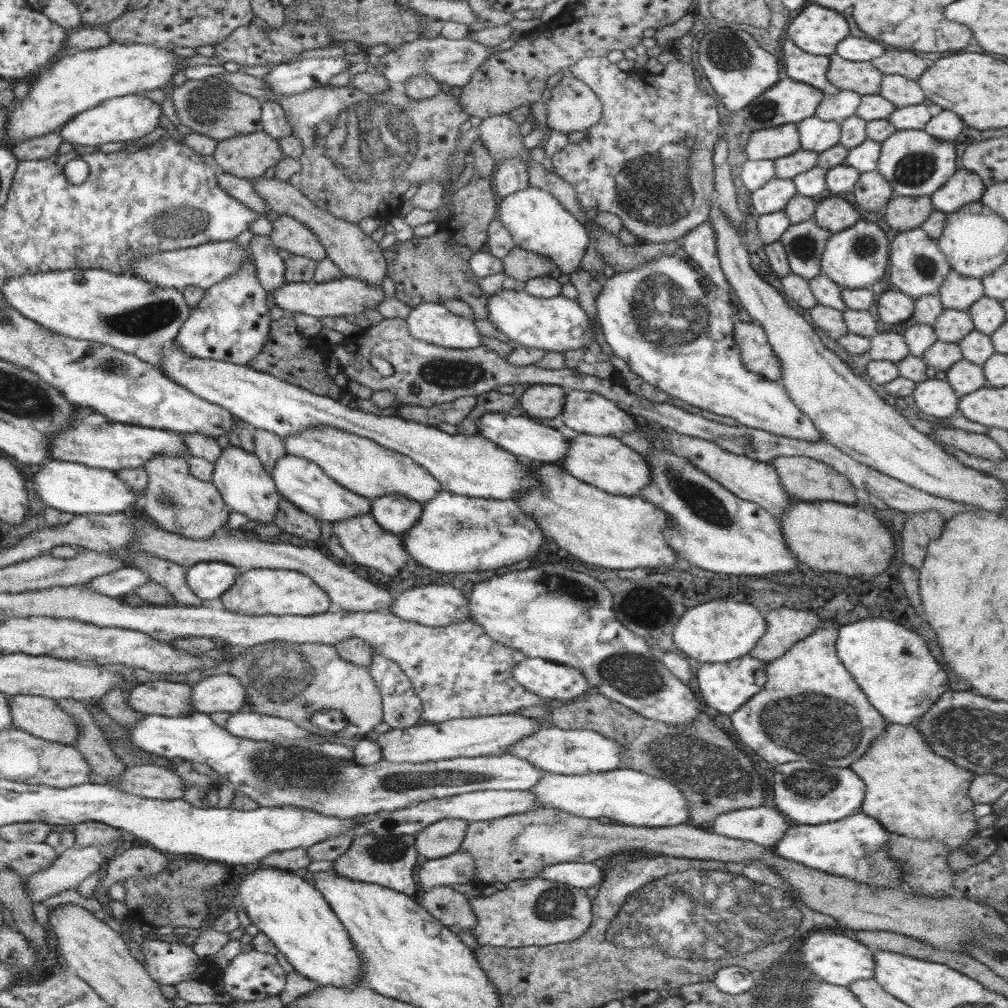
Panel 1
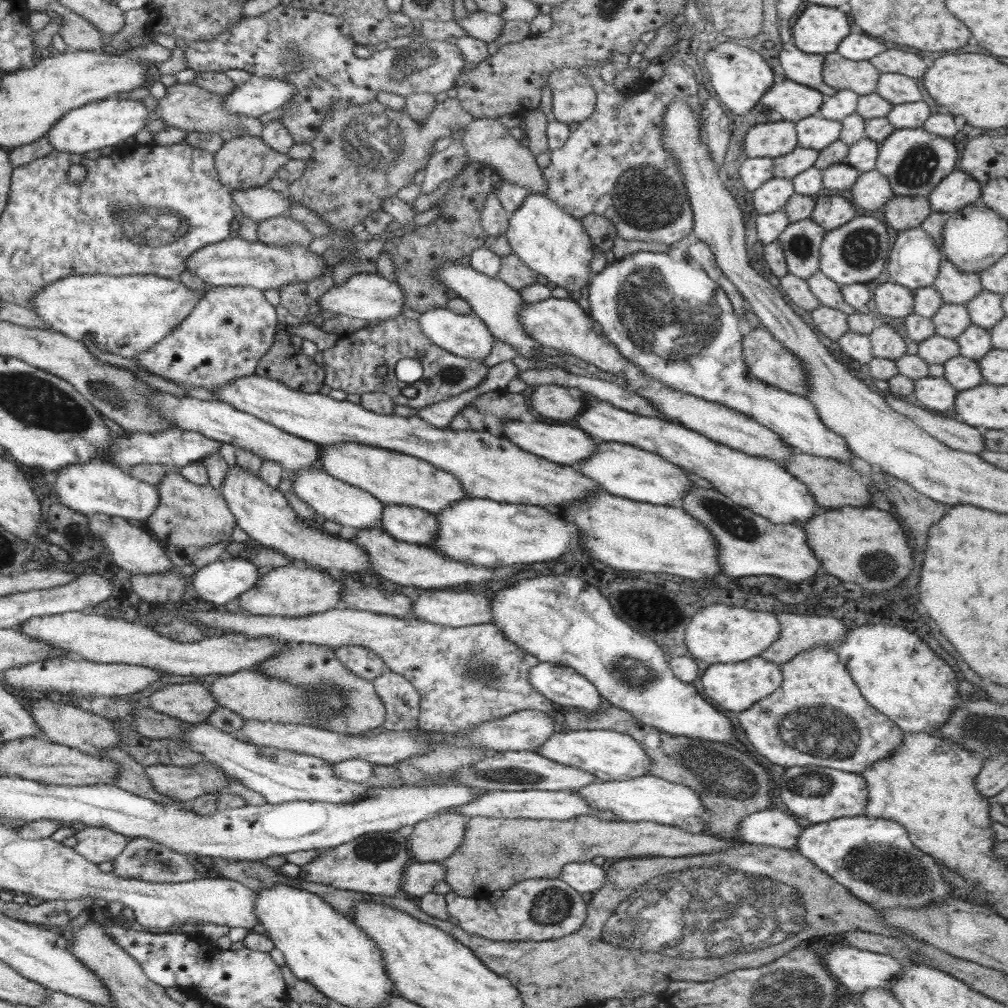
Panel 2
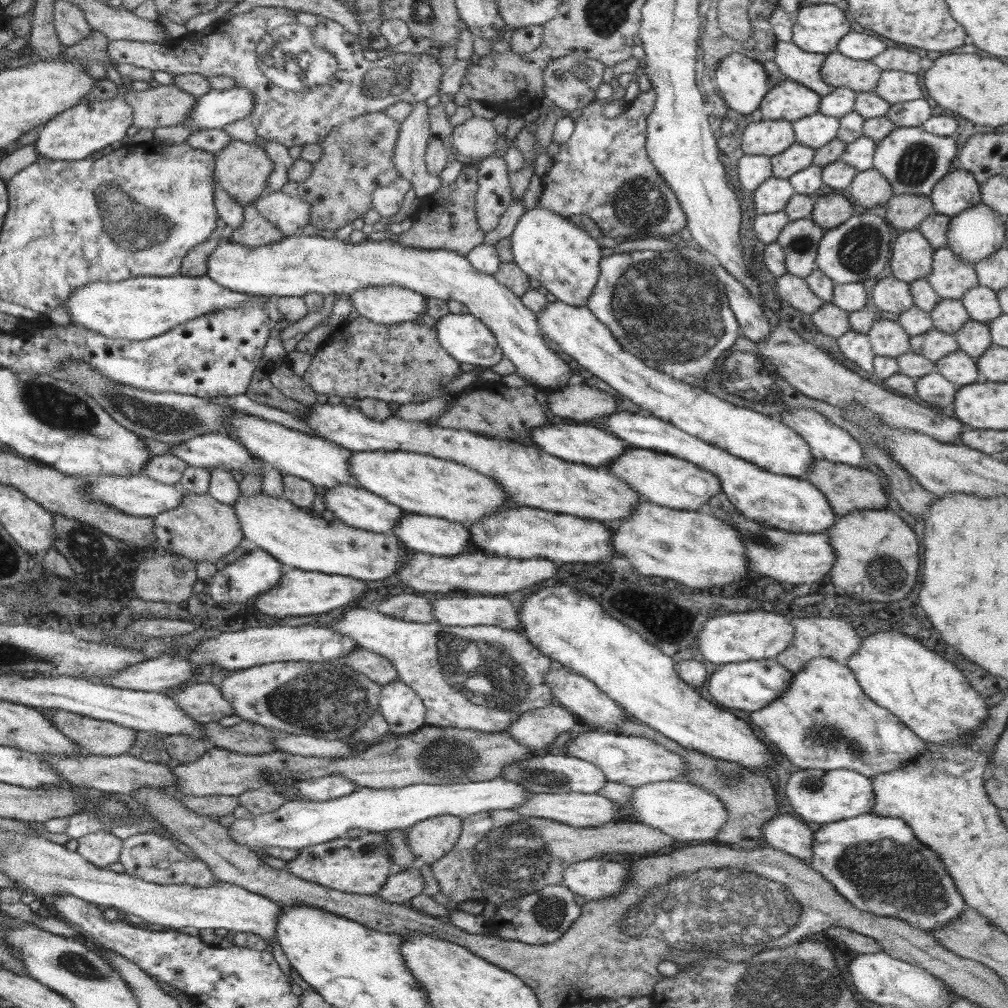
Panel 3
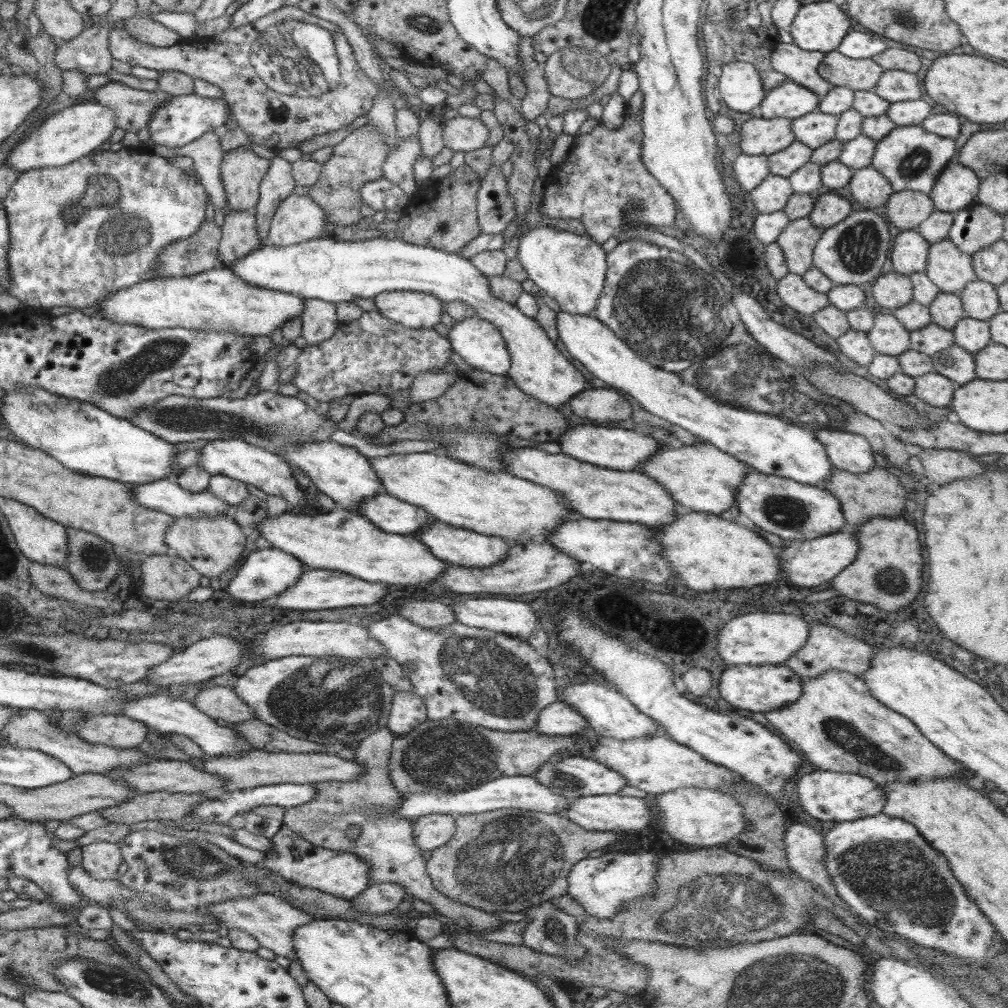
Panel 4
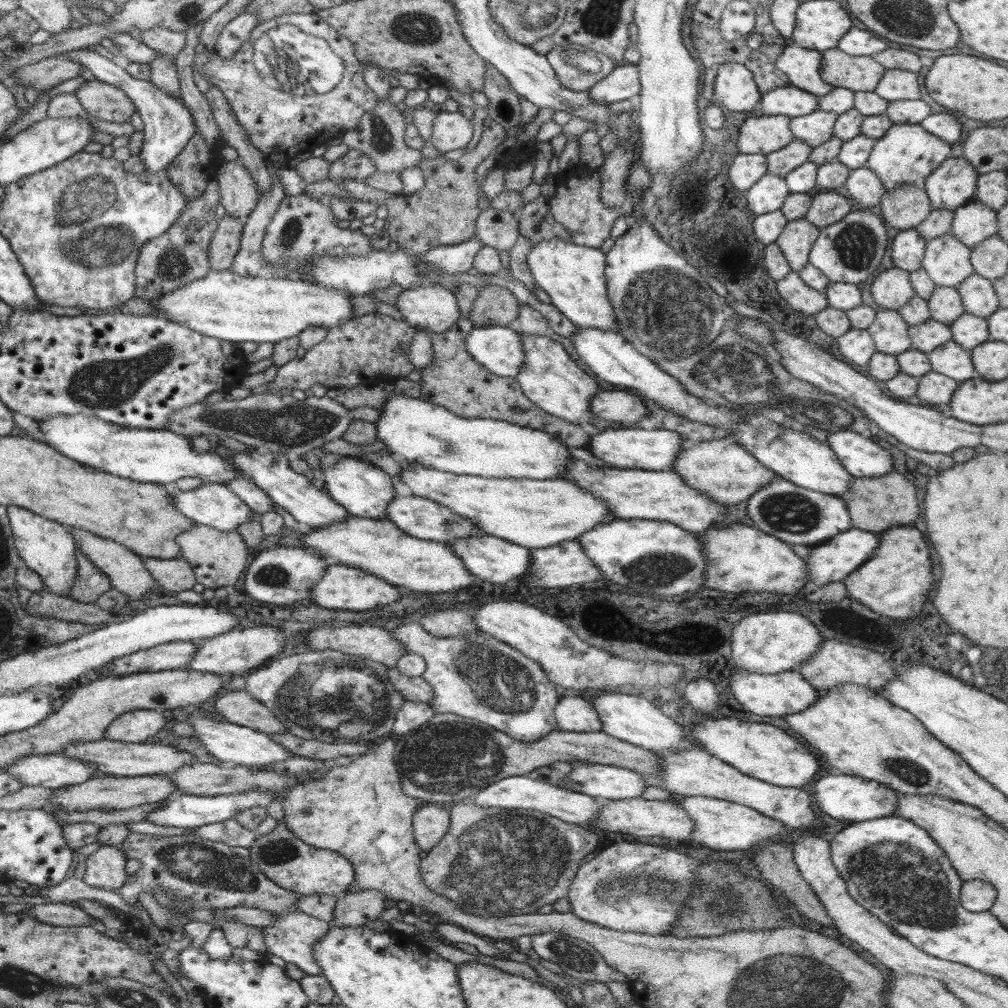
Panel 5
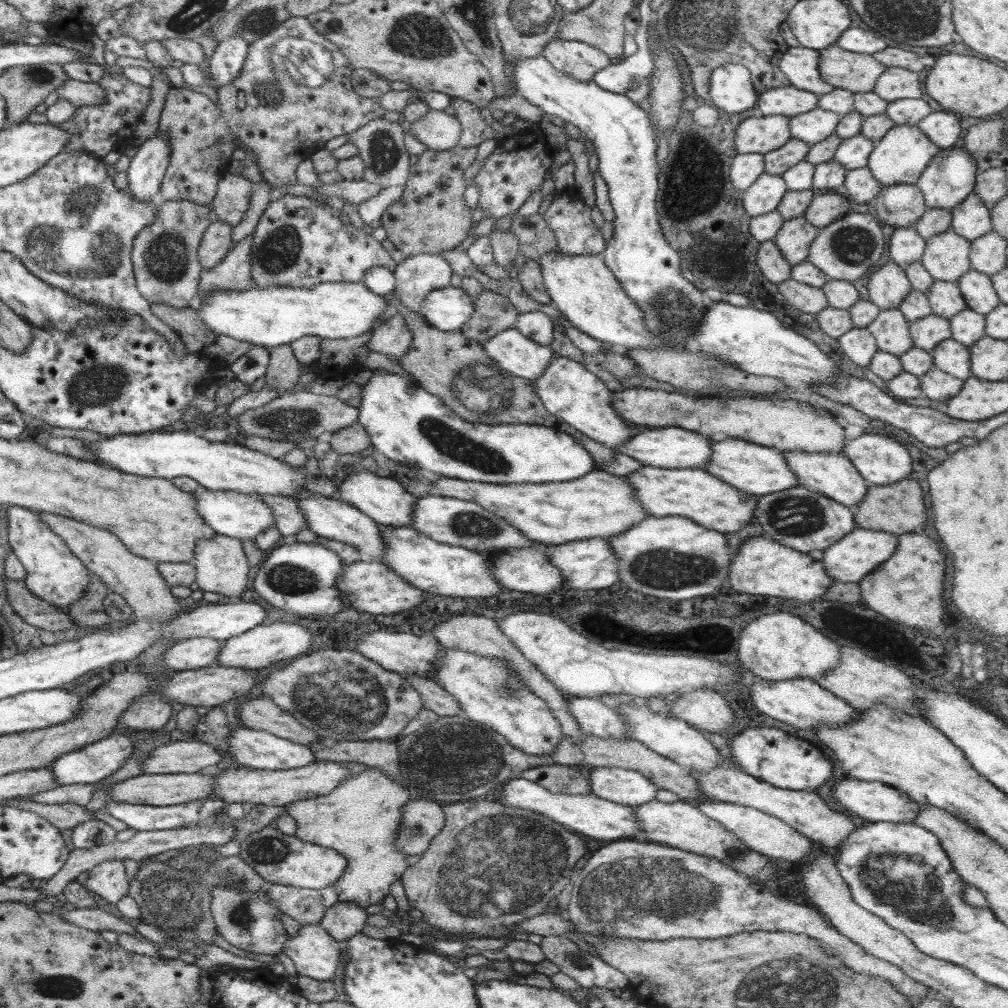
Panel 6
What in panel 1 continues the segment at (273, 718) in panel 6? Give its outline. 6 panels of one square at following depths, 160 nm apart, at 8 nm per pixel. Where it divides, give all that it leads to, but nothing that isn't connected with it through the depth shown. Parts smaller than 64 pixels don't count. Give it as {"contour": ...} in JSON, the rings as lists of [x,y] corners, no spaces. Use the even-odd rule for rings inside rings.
{"contour":[[[156,680],[146,684],[136,684],[129,690],[126,704],[144,715],[166,717],[188,717],[193,712],[190,705],[192,688],[178,682]]]}

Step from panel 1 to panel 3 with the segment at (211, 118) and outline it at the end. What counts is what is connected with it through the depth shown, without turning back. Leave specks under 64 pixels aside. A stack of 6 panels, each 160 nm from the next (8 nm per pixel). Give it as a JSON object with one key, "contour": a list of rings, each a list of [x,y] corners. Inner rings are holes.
{"contour":[[[175,84],[138,91],[129,87],[122,97],[133,110],[133,125],[153,129],[157,126],[184,124],[197,97],[180,90]]]}

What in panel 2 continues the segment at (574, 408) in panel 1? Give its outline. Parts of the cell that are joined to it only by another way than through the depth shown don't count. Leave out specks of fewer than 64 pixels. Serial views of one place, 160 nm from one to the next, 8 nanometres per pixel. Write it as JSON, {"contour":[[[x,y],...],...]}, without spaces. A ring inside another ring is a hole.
{"contour":[[[587,396],[587,406],[577,414],[580,430],[596,442],[621,442],[647,452],[658,454],[664,460],[681,466],[685,471],[706,478],[724,496],[740,507],[747,508],[774,524],[794,524],[803,527],[819,510],[819,504],[808,487],[792,476],[780,463],[766,458],[748,456],[725,444],[714,442],[693,430],[658,417],[634,414],[609,402]],[[800,522],[800,524],[798,524]]]}

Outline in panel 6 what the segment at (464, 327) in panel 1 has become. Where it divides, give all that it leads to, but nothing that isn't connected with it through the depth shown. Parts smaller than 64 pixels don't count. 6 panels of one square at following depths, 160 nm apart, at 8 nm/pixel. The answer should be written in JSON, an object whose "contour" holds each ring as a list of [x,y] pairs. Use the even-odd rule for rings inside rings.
{"contour":[[[516,328],[503,330],[481,344],[486,354],[496,361],[498,368],[526,381],[540,378],[553,357],[553,350],[549,346],[526,338]]]}

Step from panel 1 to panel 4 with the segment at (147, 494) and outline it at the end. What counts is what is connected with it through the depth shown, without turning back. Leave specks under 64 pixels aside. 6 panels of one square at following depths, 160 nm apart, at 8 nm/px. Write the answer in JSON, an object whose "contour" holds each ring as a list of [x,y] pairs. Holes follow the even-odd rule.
{"contour":[[[229,514],[214,518],[174,517],[173,523],[166,529],[165,543],[169,552],[183,558],[202,576],[220,576],[228,568],[239,562],[244,552],[246,531]]]}

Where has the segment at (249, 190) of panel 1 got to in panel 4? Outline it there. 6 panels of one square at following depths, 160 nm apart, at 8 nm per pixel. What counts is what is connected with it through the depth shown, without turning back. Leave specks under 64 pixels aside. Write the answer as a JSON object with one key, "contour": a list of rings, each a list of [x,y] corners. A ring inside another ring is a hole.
{"contour":[[[292,194],[280,202],[272,221],[267,244],[288,247],[298,243],[328,237],[324,234],[326,216],[309,196]]]}

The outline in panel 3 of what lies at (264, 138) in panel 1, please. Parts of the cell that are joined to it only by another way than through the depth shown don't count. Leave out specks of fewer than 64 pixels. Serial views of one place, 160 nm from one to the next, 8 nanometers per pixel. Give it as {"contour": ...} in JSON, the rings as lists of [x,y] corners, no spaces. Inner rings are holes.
{"contour":[[[232,139],[222,150],[216,153],[215,172],[220,188],[224,190],[237,204],[242,207],[251,205],[254,200],[258,200],[260,194],[268,186],[268,176],[272,174],[274,163],[266,154],[266,151],[254,142],[242,142]]]}

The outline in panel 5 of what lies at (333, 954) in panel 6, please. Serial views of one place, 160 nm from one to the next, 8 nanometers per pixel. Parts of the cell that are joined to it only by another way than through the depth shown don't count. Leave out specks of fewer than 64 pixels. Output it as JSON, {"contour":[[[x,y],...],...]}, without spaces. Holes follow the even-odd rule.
{"contour":[[[297,909],[288,912],[276,912],[273,923],[260,927],[260,932],[262,932],[262,938],[264,938],[267,946],[267,953],[272,953],[287,963],[296,965],[306,975],[320,975],[320,965],[313,955],[315,954],[315,942],[320,941],[322,937],[326,937],[330,928],[331,924],[329,922],[304,914]]]}

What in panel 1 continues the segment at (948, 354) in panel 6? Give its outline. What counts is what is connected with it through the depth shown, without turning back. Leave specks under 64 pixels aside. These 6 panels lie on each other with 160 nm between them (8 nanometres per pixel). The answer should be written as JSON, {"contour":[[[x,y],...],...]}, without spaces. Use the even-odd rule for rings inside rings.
{"contour":[[[964,358],[948,367],[946,380],[960,395],[973,393],[975,390],[987,386],[983,367]]]}

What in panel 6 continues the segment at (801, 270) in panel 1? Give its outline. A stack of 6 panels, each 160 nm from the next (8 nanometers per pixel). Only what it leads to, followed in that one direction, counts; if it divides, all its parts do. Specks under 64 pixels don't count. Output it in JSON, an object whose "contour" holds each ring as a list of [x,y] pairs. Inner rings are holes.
{"contour":[[[802,215],[785,220],[773,242],[791,265],[797,265],[807,260],[812,242],[819,232],[820,229]]]}

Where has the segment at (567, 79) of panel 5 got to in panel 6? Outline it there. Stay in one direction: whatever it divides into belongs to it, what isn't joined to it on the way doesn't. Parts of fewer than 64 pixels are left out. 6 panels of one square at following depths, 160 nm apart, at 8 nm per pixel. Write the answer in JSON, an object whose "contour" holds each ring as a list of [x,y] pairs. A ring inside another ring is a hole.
{"contour":[[[558,37],[544,45],[541,55],[554,68],[582,82],[592,81],[596,72],[614,62],[607,54],[585,42]]]}

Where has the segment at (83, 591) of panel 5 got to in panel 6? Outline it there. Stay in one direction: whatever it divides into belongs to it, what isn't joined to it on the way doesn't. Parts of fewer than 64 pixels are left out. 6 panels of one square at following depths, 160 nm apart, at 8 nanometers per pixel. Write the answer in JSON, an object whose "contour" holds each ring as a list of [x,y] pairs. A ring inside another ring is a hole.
{"contour":[[[89,572],[91,581],[80,600],[73,602],[68,613],[74,624],[80,628],[85,626],[103,626],[109,624],[110,618],[103,610],[104,597],[109,593],[109,588],[93,572]]]}

